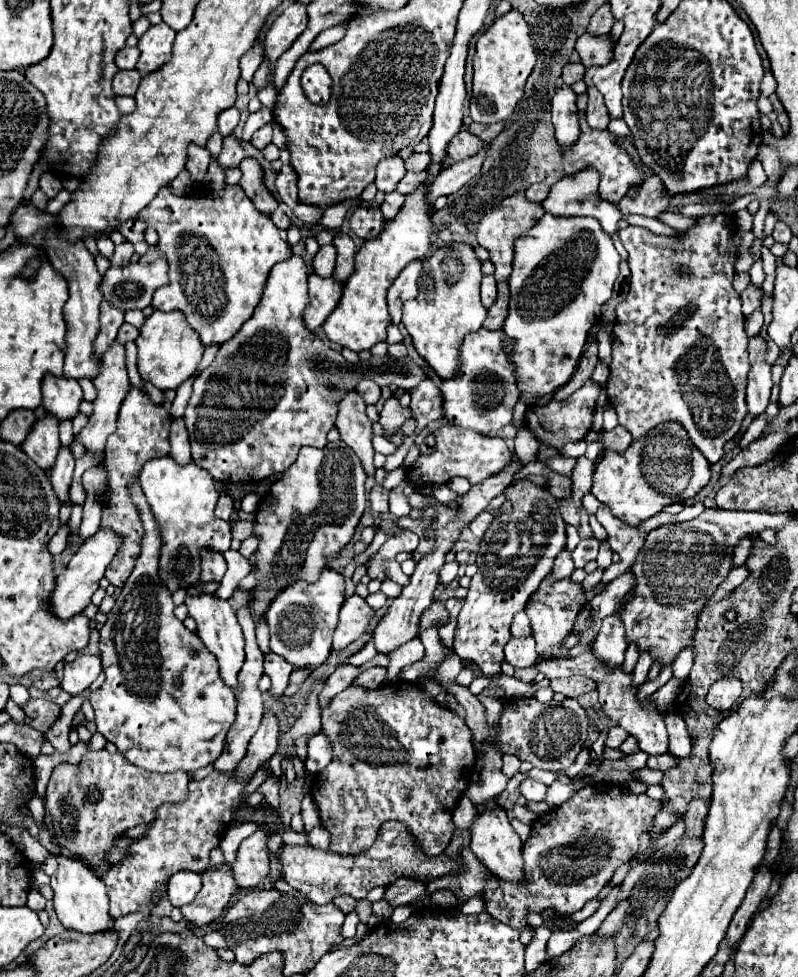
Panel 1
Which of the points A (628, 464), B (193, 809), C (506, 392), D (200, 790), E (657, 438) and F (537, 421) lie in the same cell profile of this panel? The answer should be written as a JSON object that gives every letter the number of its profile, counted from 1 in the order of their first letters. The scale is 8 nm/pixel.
{"A":1,"B":2,"C":3,"D":2,"E":1,"F":4}

